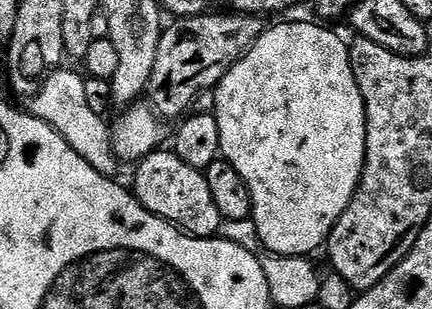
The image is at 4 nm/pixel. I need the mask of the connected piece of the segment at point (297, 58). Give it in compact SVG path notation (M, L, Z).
M320 22L313 23L277 23L266 26L264 33L249 47L246 55L242 55L240 61L217 84L212 92L212 110L219 121L219 141L221 142L221 155L243 177L247 189L251 193L253 202L252 221L259 233L261 243L269 251L276 255L312 256L312 251L317 251L326 246L329 235L333 232L333 226L343 217L347 205L353 200L357 192L357 186L361 180L361 174L365 168L365 138L367 137L367 125L365 124L365 102L363 93L359 93L359 85L355 81L355 73L351 69L351 57L349 56L349 43L341 40L333 31L328 31L328 26Z

